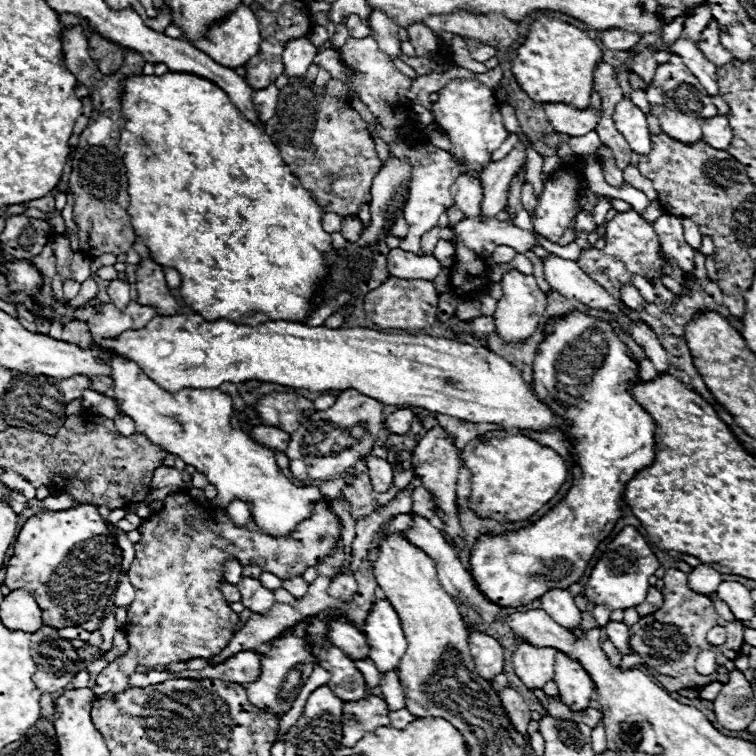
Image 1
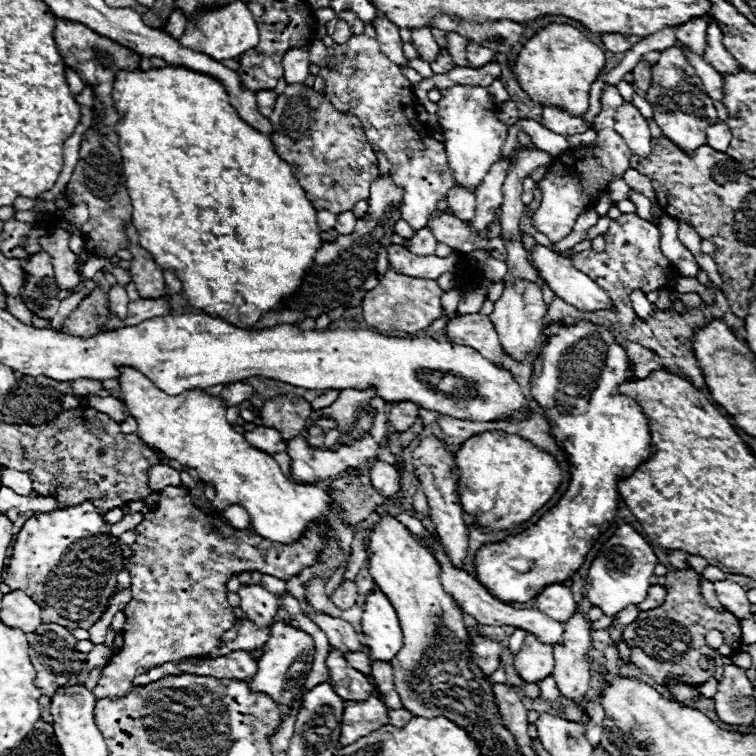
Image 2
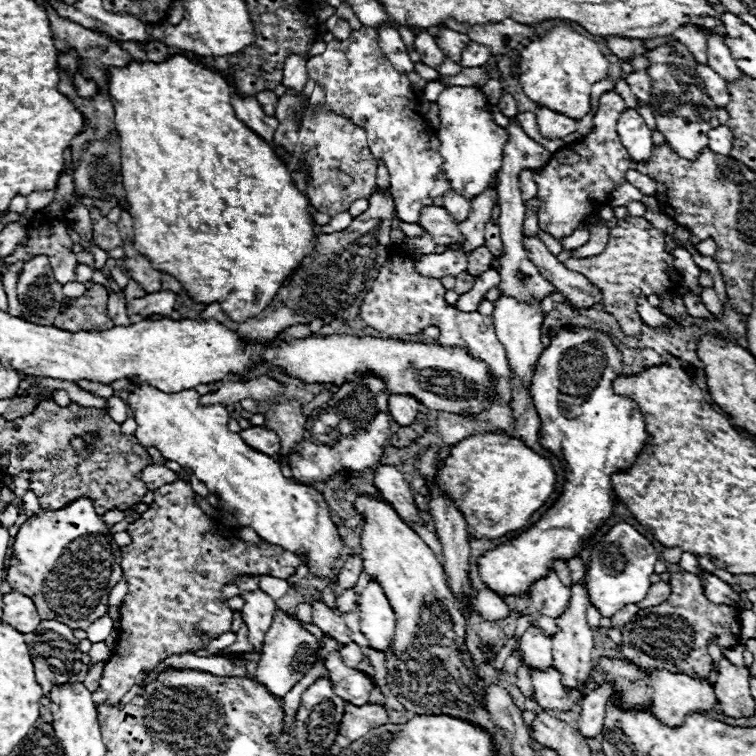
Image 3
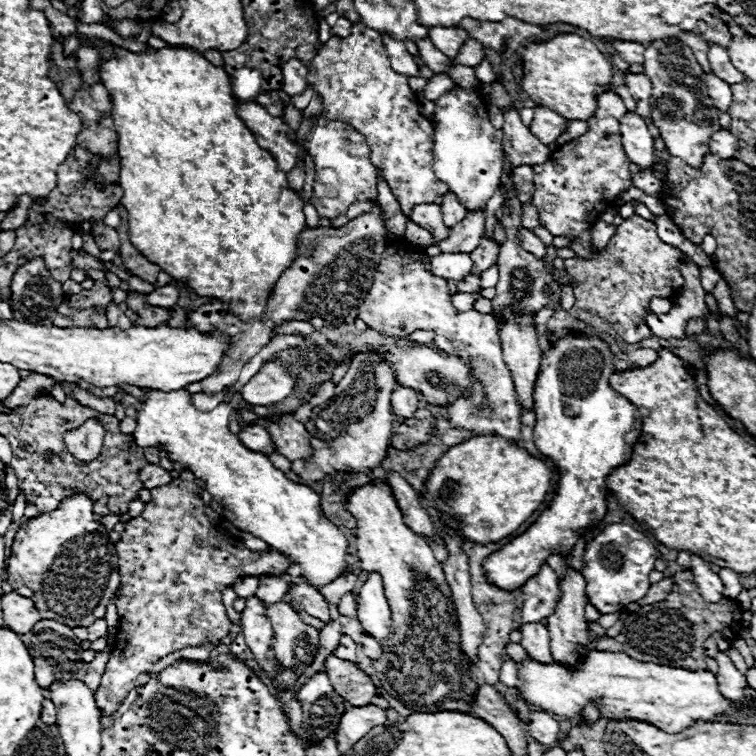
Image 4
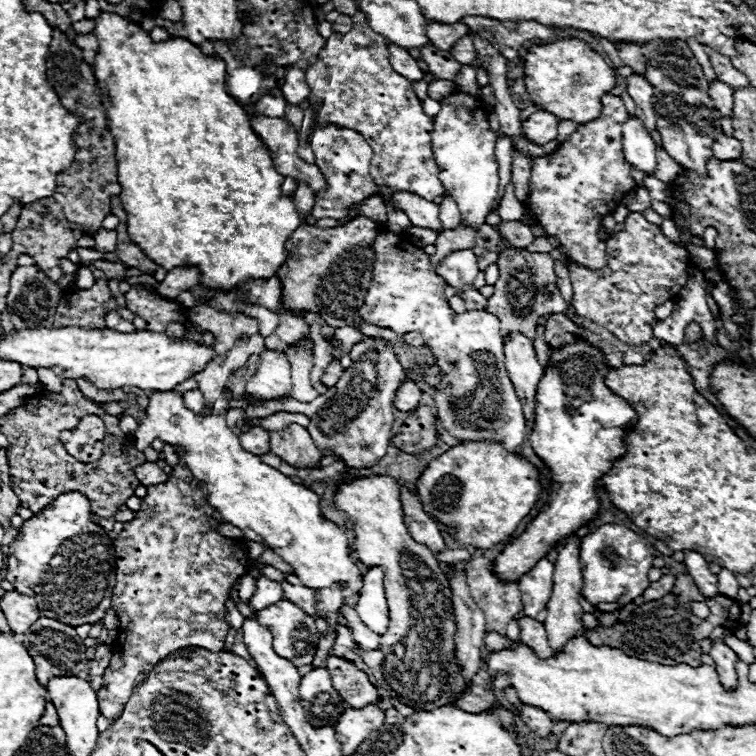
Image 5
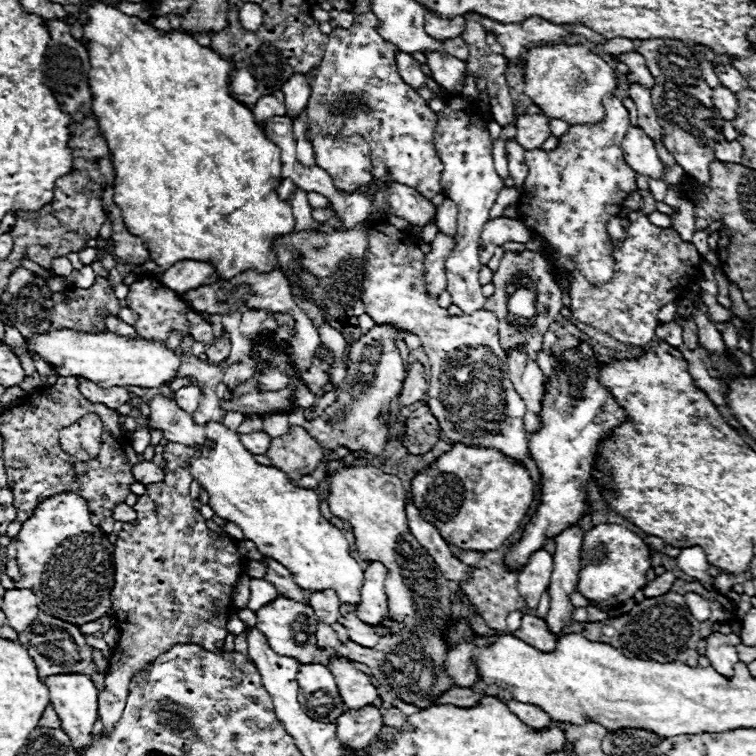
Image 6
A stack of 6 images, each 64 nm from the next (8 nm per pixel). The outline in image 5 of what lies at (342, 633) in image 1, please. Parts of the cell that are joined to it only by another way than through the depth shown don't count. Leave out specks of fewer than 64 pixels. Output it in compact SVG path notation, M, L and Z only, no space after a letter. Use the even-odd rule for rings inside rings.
M284 574L284 576L286 578L280 582L284 598L290 602L296 602L296 606L300 606L304 612L316 614L316 600L314 600L316 590L302 586L294 574Z

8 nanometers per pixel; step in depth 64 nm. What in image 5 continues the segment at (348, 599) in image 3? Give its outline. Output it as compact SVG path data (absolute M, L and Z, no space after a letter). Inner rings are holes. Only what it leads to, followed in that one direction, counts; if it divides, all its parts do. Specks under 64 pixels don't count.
M344 604L342 606L342 610L340 610L340 614L346 618L346 622L348 622L348 626L350 626L350 630L352 630L352 638L354 638L354 642L362 648L362 650L376 650L380 644L380 636L376 634L376 632L372 632L372 630L368 630L368 626L364 626L362 622L360 622L360 618L358 618L358 614L356 614L356 610L352 608L352 606L348 606L348 604Z

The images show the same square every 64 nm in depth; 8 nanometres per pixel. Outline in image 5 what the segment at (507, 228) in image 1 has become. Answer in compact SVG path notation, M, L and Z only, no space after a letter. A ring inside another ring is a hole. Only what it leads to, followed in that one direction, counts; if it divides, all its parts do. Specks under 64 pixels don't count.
M392 192L390 200L398 210L402 210L410 218L412 226L432 228L436 232L442 232L440 218L438 218L438 204L408 192Z

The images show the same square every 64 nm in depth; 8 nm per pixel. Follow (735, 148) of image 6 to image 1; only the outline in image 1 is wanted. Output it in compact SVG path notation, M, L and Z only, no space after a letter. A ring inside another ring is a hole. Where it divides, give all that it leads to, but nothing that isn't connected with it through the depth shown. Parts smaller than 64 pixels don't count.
M726 116L708 118L708 120L702 124L702 132L704 132L704 142L708 142L712 148L716 148L716 150L726 150L726 148L730 146L732 128L730 128Z

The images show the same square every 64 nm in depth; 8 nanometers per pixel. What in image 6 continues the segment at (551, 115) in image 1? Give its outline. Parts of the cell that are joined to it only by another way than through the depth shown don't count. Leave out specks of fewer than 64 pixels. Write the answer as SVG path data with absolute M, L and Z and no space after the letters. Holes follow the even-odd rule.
M526 114L526 116L518 116L516 118L516 136L514 140L520 142L520 146L524 150L534 150L540 148L542 142L552 134L548 128L548 116L544 114Z

